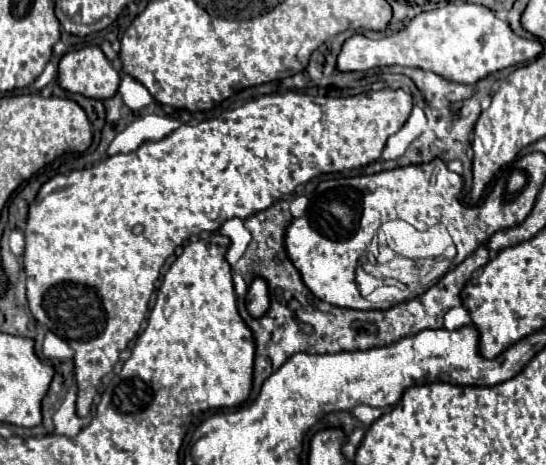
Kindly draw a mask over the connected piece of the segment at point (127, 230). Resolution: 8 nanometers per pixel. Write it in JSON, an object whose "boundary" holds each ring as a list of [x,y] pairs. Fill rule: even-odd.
{"boundary":[[[383,88],[379,92],[357,94],[357,96],[349,97],[307,96],[307,94],[299,94],[299,92],[289,90],[289,92],[283,92],[283,94],[269,94],[269,96],[259,96],[257,100],[249,100],[247,104],[243,104],[243,106],[231,110],[231,112],[225,112],[225,118],[205,120],[205,122],[201,122],[197,126],[183,124],[175,132],[165,136],[163,140],[145,142],[139,150],[135,150],[131,154],[109,156],[107,160],[102,160],[101,164],[95,166],[95,168],[75,170],[71,174],[59,174],[59,176],[53,176],[51,180],[47,180],[41,186],[35,202],[29,206],[29,218],[27,218],[27,228],[25,228],[23,264],[25,264],[25,272],[27,272],[27,300],[29,300],[31,314],[41,324],[45,324],[51,332],[55,332],[59,338],[67,340],[69,346],[75,350],[75,378],[77,378],[77,386],[79,386],[77,414],[79,416],[89,416],[93,400],[97,396],[97,390],[85,390],[85,388],[97,388],[101,384],[103,376],[109,374],[113,370],[113,366],[117,364],[119,354],[127,348],[129,340],[135,338],[137,332],[141,330],[141,322],[145,320],[149,298],[151,298],[151,294],[155,290],[155,282],[157,282],[157,278],[161,274],[161,268],[163,268],[165,260],[175,252],[177,246],[181,246],[185,240],[189,240],[193,236],[193,232],[197,236],[201,232],[213,232],[229,218],[245,220],[245,218],[253,216],[255,212],[261,212],[261,210],[269,208],[277,200],[289,196],[299,184],[305,184],[305,182],[309,182],[311,178],[315,178],[319,174],[361,168],[361,166],[367,166],[367,164],[379,160],[387,138],[391,134],[395,134],[405,124],[405,120],[411,114],[411,108],[413,108],[411,94],[403,92],[401,88],[397,88],[397,90]],[[135,224],[143,224],[145,226],[143,234],[139,234],[139,236],[133,234],[133,226]]]}

